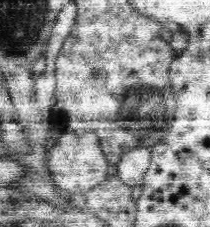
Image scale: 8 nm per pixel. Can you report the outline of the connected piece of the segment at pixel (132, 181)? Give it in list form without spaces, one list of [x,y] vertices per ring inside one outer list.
[[[144,148],[126,150],[118,159],[115,176],[128,188],[141,188],[143,176],[150,165],[150,150]]]

